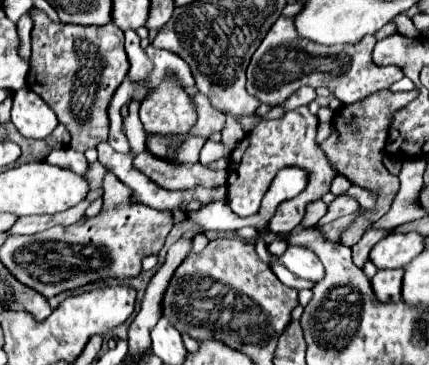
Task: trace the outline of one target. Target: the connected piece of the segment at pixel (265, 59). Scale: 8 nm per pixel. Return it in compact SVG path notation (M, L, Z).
M281 16L261 46L255 50L249 68L247 68L247 90L269 106L283 104L295 90L301 86L327 86L335 98L341 100L343 106L361 102L363 98L389 88L397 80L403 78L401 68L387 66L381 68L371 60L371 52L375 46L375 36L365 36L357 44L341 44L341 46L321 46L307 38L299 38L295 34L293 18Z

